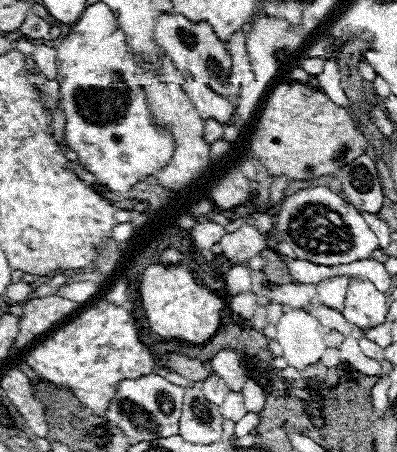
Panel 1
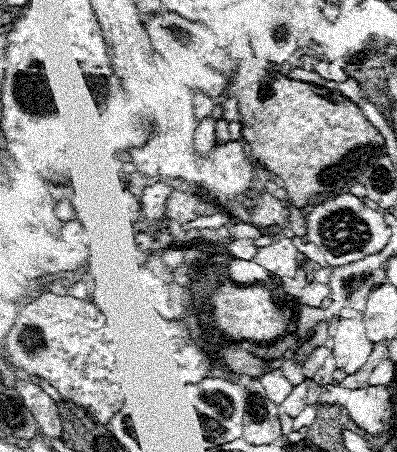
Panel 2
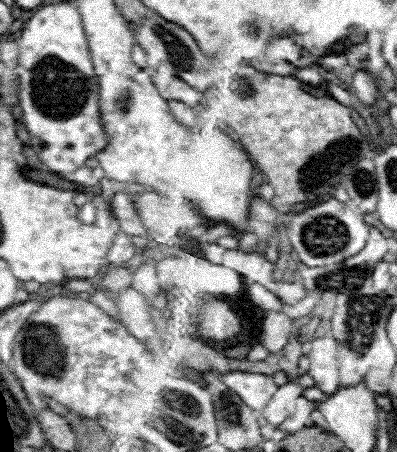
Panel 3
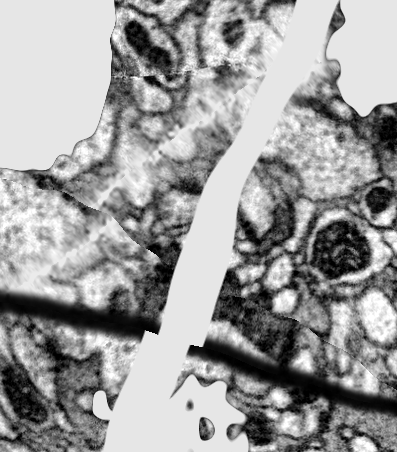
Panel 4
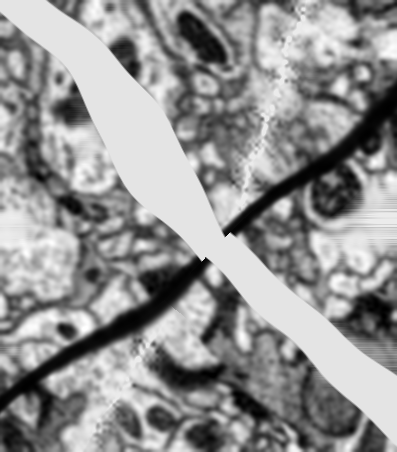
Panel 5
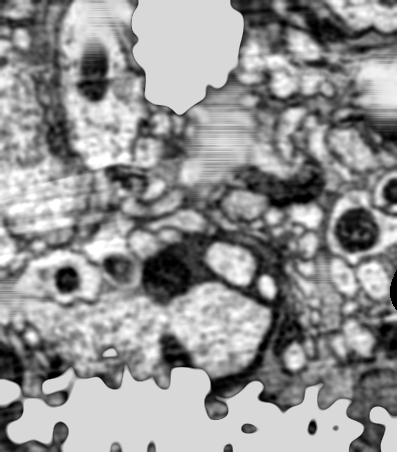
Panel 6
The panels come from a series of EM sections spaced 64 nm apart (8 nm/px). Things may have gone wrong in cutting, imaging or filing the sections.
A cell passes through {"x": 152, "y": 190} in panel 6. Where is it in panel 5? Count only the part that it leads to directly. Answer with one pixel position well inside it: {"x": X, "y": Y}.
{"x": 112, "y": 224}

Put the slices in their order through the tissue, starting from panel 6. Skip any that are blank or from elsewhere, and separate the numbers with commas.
6, 5, 4, 1, 2, 3

